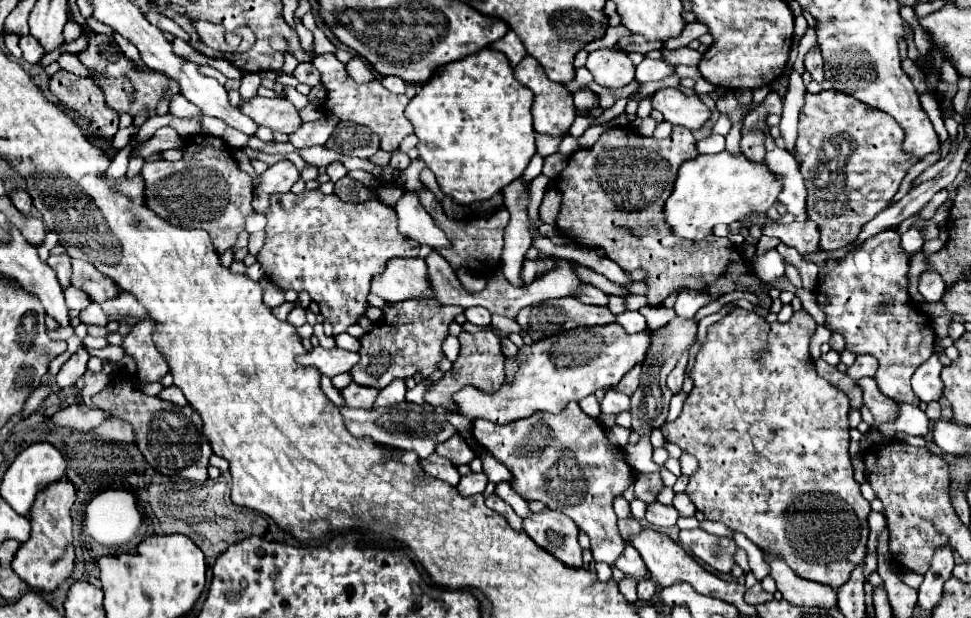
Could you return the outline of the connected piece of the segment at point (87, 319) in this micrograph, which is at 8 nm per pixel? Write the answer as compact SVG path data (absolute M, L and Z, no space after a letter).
M90 303L90 307L80 313L80 319L82 319L82 323L86 323L86 325L94 323L94 325L102 325L102 327L108 325L108 321L110 321L110 317L100 309L98 303Z

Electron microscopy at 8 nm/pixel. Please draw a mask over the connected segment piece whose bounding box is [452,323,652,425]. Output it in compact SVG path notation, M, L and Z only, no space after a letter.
M610 323L610 325L596 325L596 327L580 327L572 329L568 333L560 333L556 337L546 337L540 339L532 345L524 345L524 349L518 349L514 355L516 361L520 361L520 369L514 373L514 381L508 383L504 381L502 387L496 393L484 393L482 389L476 389L472 385L464 387L462 391L454 393L454 403L458 407L456 413L468 417L468 419L488 419L498 425L512 423L516 419L530 417L532 413L546 411L546 413L560 413L568 401L580 401L598 389L612 389L620 383L620 379L638 363L644 363L648 345L652 343L652 331L644 329L640 333L626 333L620 323Z

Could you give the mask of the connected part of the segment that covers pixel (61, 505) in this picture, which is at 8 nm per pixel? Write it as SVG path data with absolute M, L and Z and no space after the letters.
M54 481L46 485L38 495L30 509L32 533L30 539L20 545L12 569L14 573L26 581L30 587L52 593L74 569L74 547L72 547L72 517L70 509L76 499L76 489L70 481Z

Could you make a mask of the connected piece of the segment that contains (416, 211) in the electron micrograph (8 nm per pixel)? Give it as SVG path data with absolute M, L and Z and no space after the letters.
M406 191L394 209L398 215L398 231L402 235L416 239L418 243L426 243L432 249L450 247L450 241L446 239L444 231L434 225L432 217L420 205L416 191Z

